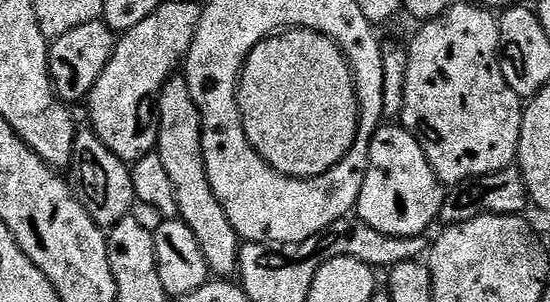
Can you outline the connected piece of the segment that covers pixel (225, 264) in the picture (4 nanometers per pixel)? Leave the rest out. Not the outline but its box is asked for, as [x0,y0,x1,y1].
[154,76,242,278]

